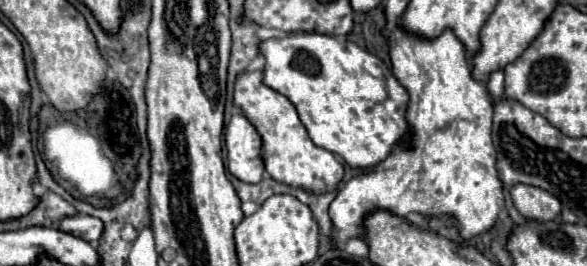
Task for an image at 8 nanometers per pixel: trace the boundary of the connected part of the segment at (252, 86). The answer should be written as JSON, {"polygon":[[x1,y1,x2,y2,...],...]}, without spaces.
{"polygon":[[262,70,242,72,236,76,232,102,234,102,234,106,240,108,240,112,258,130,258,134,262,138,264,168,274,180,284,182,294,188,304,188,304,190,310,190,316,194,330,192,340,184,344,168,338,162,338,158,332,152,318,148,310,140,304,124,300,122,294,106,290,104,290,100,286,96,278,94,276,90,268,88,262,82]]}

